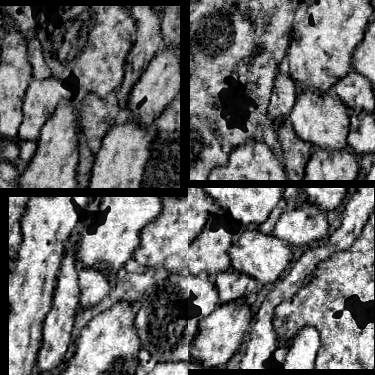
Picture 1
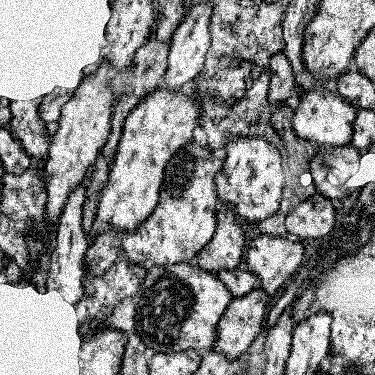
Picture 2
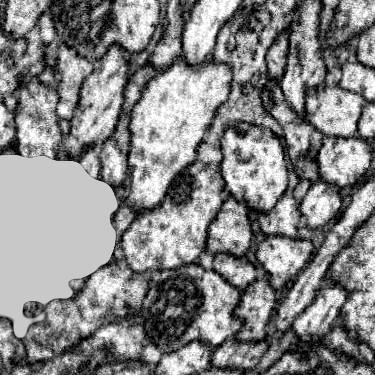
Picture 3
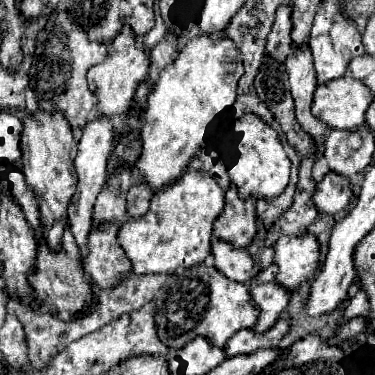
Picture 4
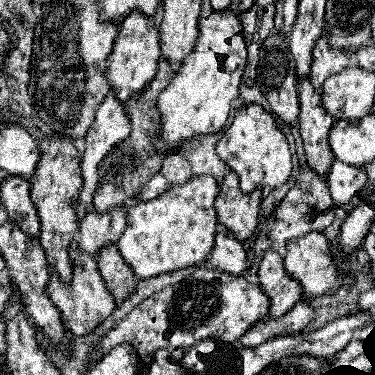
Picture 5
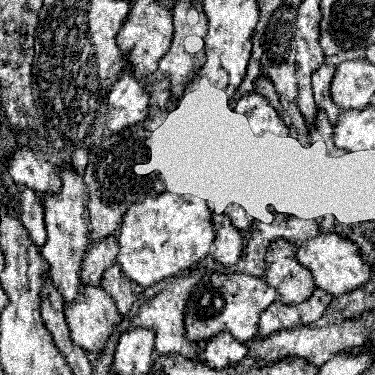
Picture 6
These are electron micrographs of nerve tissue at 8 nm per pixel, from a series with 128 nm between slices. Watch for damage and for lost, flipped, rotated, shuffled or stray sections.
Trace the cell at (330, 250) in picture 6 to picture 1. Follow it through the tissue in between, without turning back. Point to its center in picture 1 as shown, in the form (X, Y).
(265, 258)

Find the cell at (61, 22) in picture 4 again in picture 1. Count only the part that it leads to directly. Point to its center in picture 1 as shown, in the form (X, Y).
(42, 98)

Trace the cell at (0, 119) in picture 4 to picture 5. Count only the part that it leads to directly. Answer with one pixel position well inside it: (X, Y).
(15, 152)

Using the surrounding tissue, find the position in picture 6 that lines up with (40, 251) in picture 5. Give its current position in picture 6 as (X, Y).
(40, 251)

